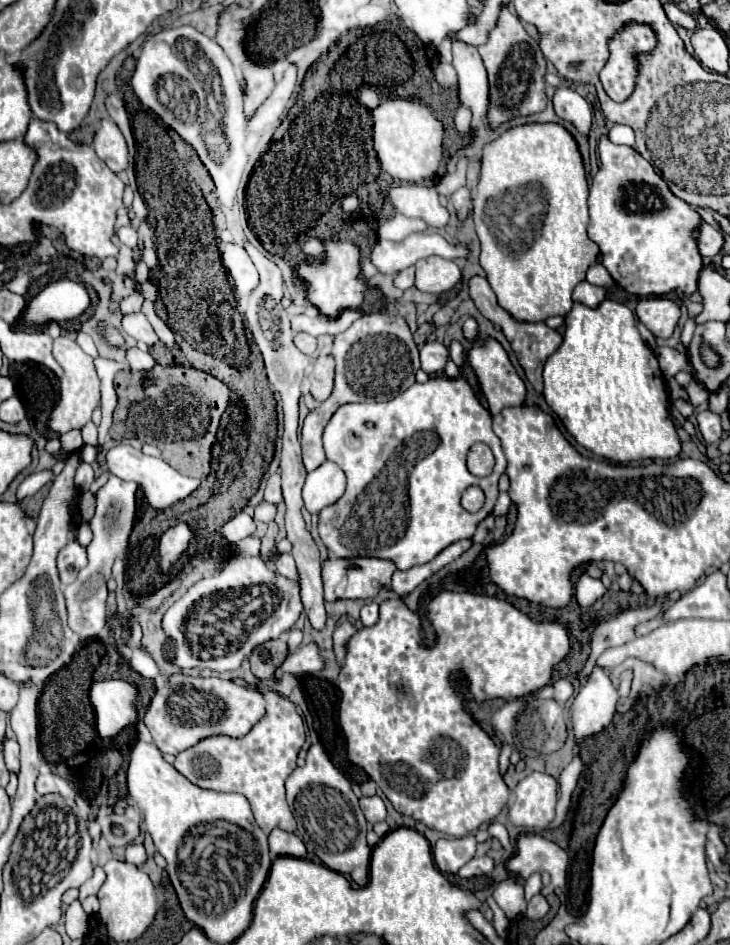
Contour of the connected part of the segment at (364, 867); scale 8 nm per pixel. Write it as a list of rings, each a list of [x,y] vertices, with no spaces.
[[[310,745],[306,765],[298,767],[286,781],[290,809],[298,821],[298,831],[308,847],[326,867],[348,875],[354,883],[366,885],[370,847],[366,843],[366,819],[352,793],[350,781],[332,765],[322,745]]]

